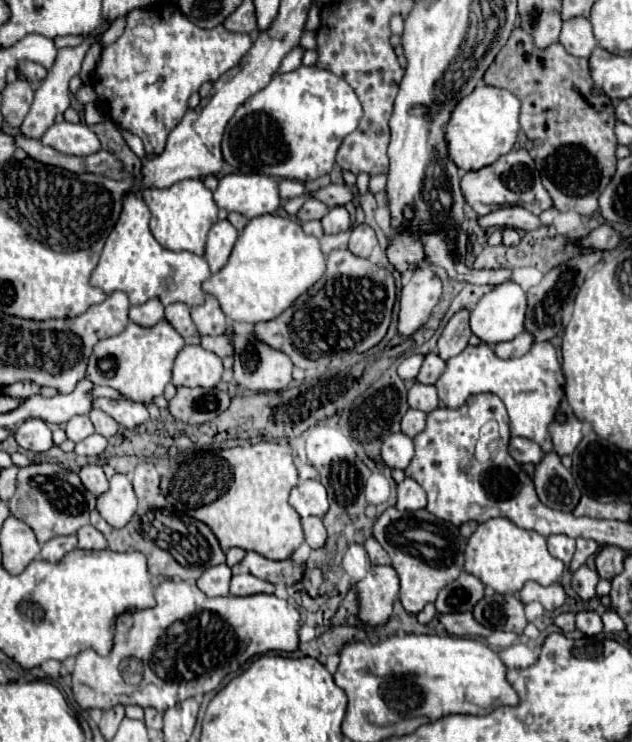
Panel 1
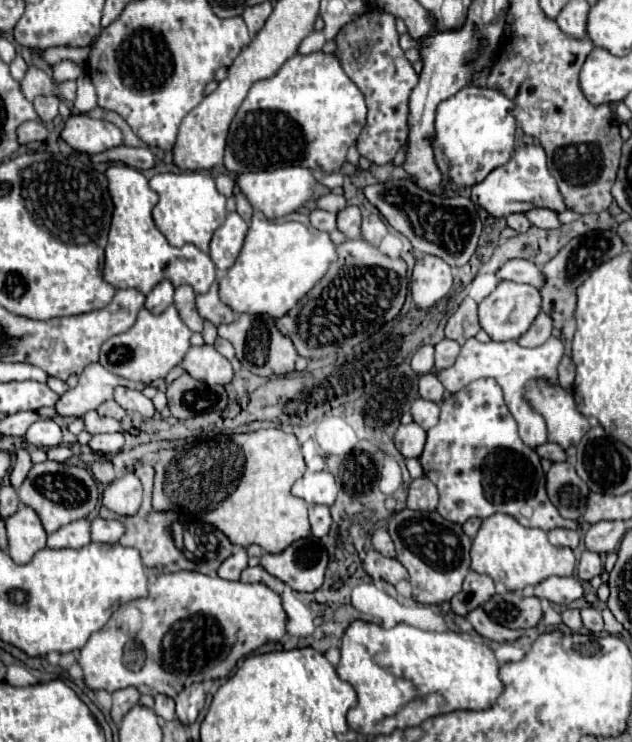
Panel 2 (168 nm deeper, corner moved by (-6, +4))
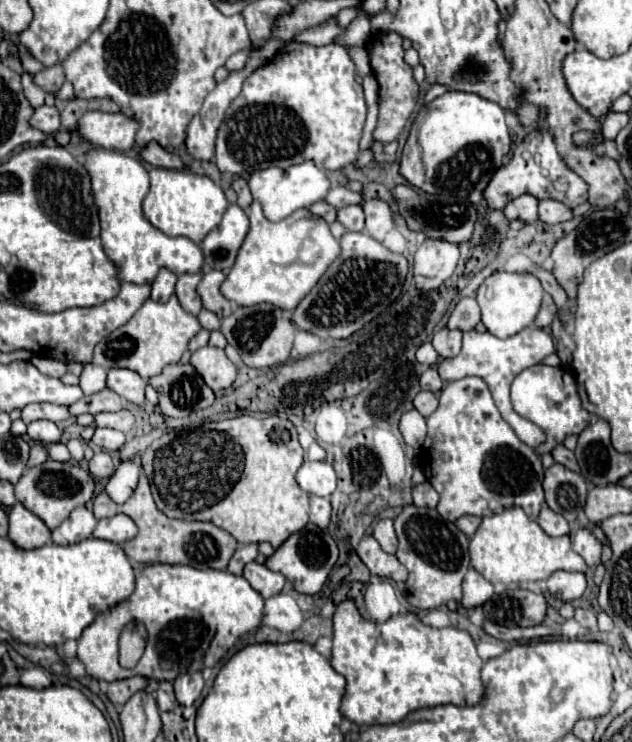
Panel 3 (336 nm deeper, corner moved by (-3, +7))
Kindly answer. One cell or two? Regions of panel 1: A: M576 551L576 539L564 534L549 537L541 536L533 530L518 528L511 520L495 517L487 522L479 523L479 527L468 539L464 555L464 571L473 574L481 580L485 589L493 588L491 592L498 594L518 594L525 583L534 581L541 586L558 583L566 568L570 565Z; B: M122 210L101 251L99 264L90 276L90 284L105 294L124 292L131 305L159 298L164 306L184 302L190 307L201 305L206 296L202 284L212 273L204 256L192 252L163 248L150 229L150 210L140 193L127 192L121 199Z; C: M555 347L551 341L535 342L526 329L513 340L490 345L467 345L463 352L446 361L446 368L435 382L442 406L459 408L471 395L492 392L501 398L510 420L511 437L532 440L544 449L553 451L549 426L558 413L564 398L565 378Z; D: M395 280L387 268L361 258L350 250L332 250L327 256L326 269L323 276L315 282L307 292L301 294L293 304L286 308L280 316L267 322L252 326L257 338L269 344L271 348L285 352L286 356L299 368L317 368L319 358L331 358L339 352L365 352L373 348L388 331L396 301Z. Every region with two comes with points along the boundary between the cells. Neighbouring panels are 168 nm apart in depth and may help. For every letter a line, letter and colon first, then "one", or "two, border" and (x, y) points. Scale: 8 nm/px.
A: two, border (546, 537), (547, 550), (567, 566)
B: one
C: two, border (536, 343), (522, 355), (505, 358), (498, 355), (492, 349), (492, 345)
D: one

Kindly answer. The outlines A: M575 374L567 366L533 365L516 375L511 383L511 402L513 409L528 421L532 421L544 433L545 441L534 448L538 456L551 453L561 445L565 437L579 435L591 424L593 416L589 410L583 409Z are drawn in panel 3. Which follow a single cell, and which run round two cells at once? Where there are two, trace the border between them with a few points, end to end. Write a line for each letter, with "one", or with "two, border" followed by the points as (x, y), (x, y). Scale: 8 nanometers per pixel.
A: one

